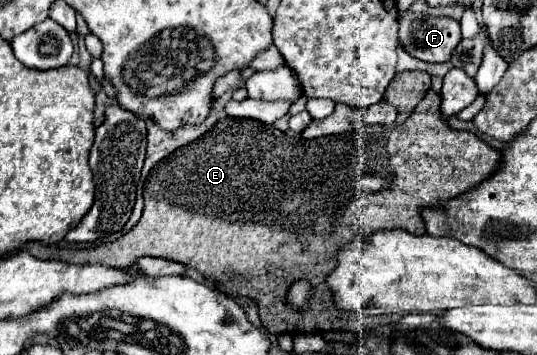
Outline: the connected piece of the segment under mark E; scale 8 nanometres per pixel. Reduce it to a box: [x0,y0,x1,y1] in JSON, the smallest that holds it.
[21,90,499,294]

